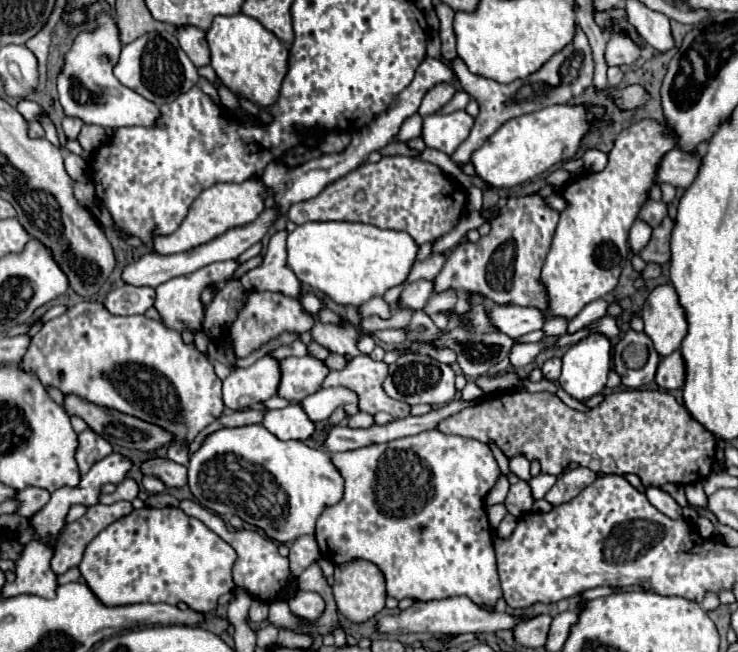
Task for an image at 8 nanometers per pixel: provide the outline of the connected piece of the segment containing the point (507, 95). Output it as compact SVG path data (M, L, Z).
M577 26L575 40L567 48L563 48L559 54L555 54L547 64L543 64L543 68L539 72L533 72L531 76L527 76L523 80L515 80L511 84L501 84L501 82L473 74L459 56L453 58L449 64L455 70L463 90L469 92L479 104L479 114L475 116L475 124L471 128L469 138L451 154L451 160L459 166L467 164L471 160L471 154L475 150L479 150L483 146L483 142L491 134L495 134L495 130L499 130L499 126L505 124L507 120L523 116L523 114L531 114L531 112L541 110L551 104L565 104L571 98L583 94L583 90L589 88L593 82L593 56L591 56L587 36L583 34L583 30L579 26Z

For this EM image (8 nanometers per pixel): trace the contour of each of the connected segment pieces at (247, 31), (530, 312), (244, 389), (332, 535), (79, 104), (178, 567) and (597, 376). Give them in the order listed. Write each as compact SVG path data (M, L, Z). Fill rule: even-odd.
M241 12L233 16L217 16L207 30L207 44L213 70L235 96L245 96L257 106L275 102L283 74L287 72L287 46L259 20Z
M495 306L491 308L491 322L499 328L499 332L511 336L513 340L533 332L541 330L545 324L545 316L539 308L531 306Z
M259 358L249 368L237 368L223 380L223 402L231 410L245 410L251 404L275 396L279 386L279 360Z
M427 430L385 444L333 452L331 462L345 480L345 492L343 498L337 504L327 506L317 520L315 538L323 558L333 564L343 564L355 558L377 564L385 574L387 594L397 600L467 596L477 606L495 608L503 592L483 498L495 486L501 472L487 444L463 436L443 434L439 430Z
M99 12L95 16L95 22L95 30L77 34L71 50L63 56L63 68L57 76L57 92L65 114L77 116L85 124L99 124L109 130L115 130L119 126L153 126L155 118L159 118L159 108L135 90L123 86L113 74L123 48L119 26L113 14Z
M149 508L133 510L131 514L115 520L103 532L99 532L85 548L83 560L79 564L81 576L85 578L91 592L105 606L127 606L141 602L165 602L177 604L185 602L197 612L211 612L217 606L217 598L225 592L233 592L235 584L231 578L231 568L237 560L237 552L209 530L201 520L187 516L181 508Z
M589 334L563 354L559 386L583 402L603 392L611 370L611 342L601 334Z

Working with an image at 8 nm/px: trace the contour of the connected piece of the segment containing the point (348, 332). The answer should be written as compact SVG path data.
M315 320L313 328L311 328L311 336L313 336L315 342L319 342L321 346L325 346L331 352L351 354L353 357L360 354L355 344L359 334L357 334L357 330L353 326L337 328L335 324L323 324L323 322Z

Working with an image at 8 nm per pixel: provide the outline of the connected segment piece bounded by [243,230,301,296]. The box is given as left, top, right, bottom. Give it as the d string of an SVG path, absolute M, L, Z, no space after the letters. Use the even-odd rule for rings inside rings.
M277 232L271 236L269 250L263 256L261 266L249 270L243 276L243 288L249 292L281 292L285 296L297 296L299 290L299 280L295 274L287 268L285 264L285 236L287 232Z

